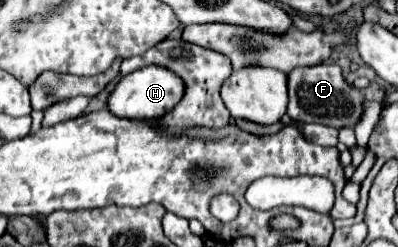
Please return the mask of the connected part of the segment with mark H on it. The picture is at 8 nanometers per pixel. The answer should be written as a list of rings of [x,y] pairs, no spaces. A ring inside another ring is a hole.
[[[148,65],[120,79],[120,83],[116,85],[116,89],[112,91],[108,99],[108,107],[118,117],[152,119],[152,117],[162,117],[168,111],[172,111],[182,99],[182,95],[184,95],[184,83],[178,75],[174,75],[174,71],[166,67],[158,67],[158,65]]]

